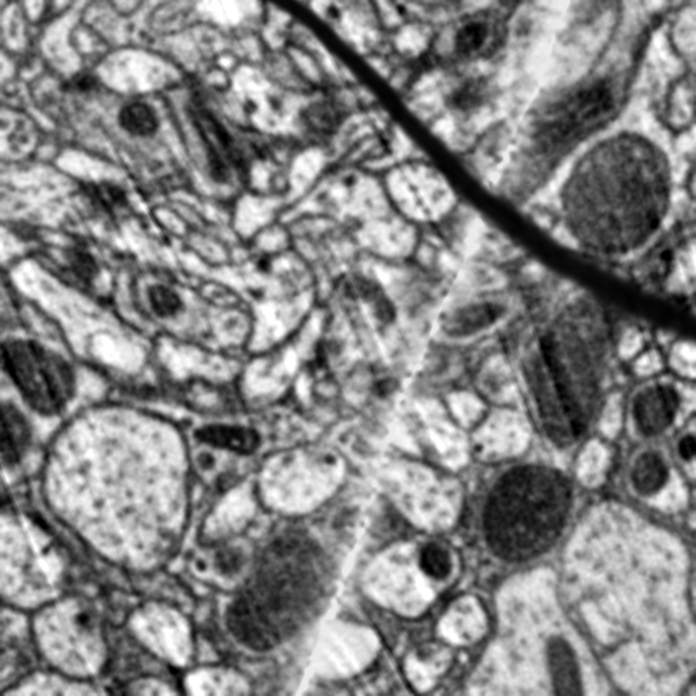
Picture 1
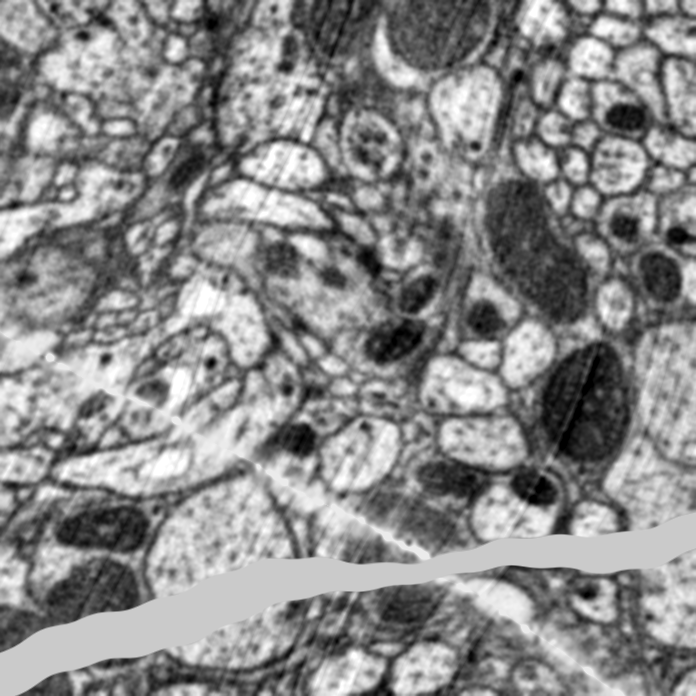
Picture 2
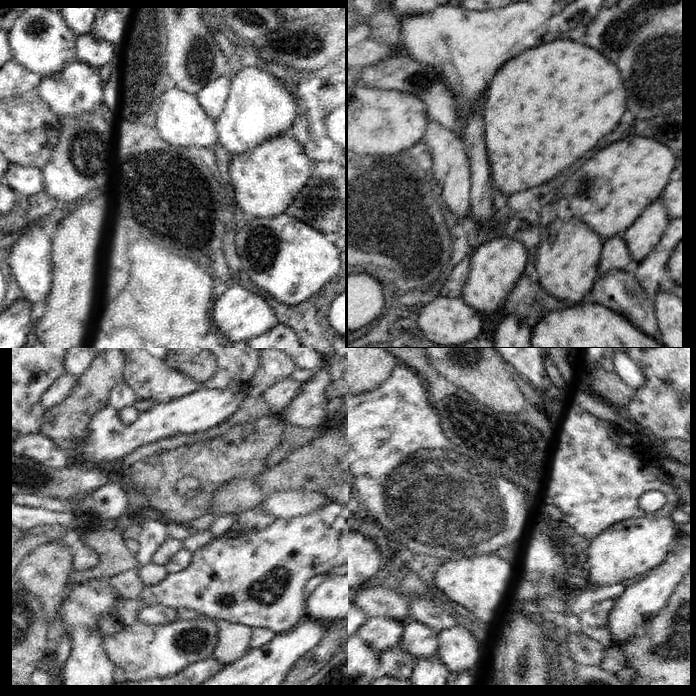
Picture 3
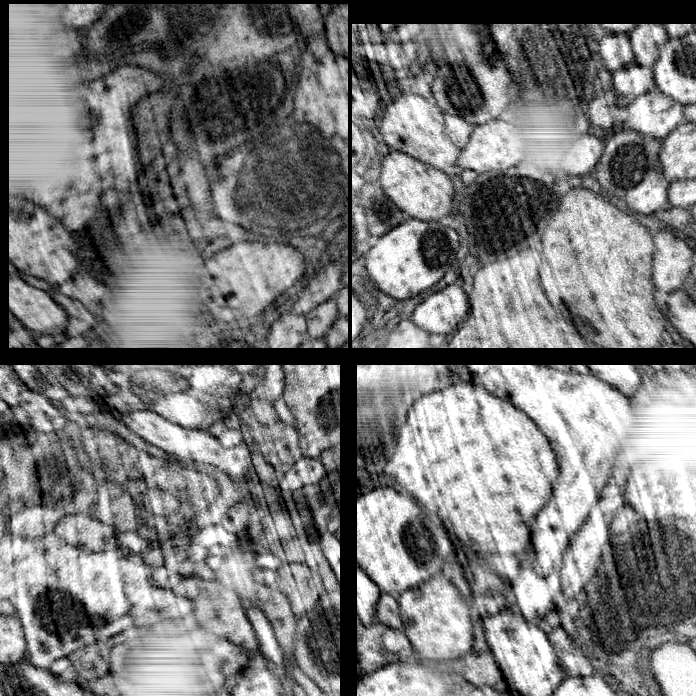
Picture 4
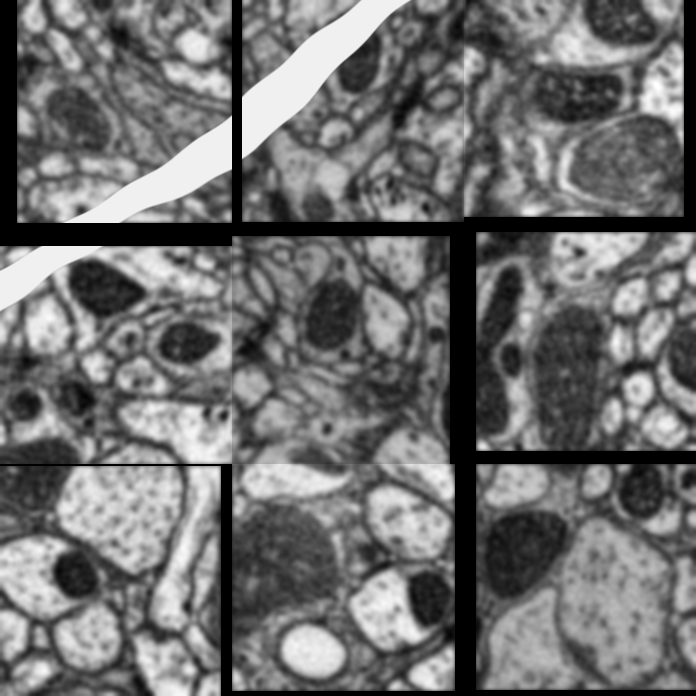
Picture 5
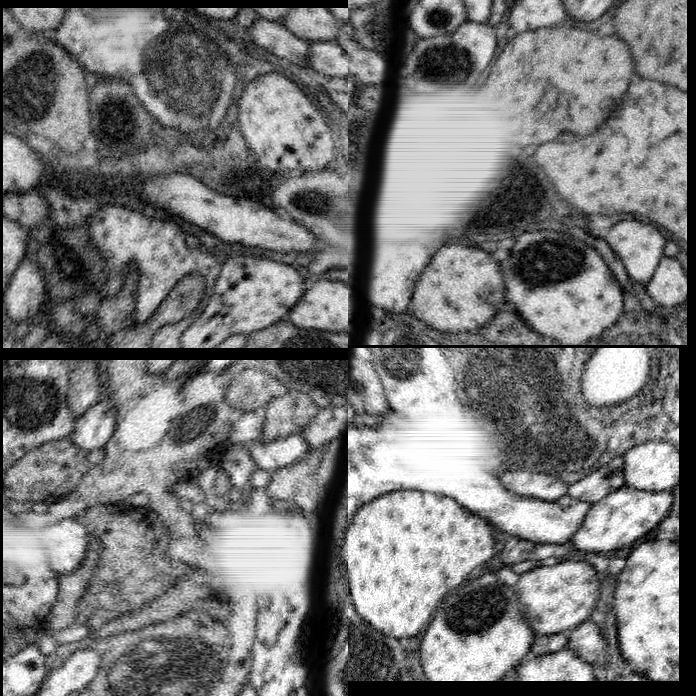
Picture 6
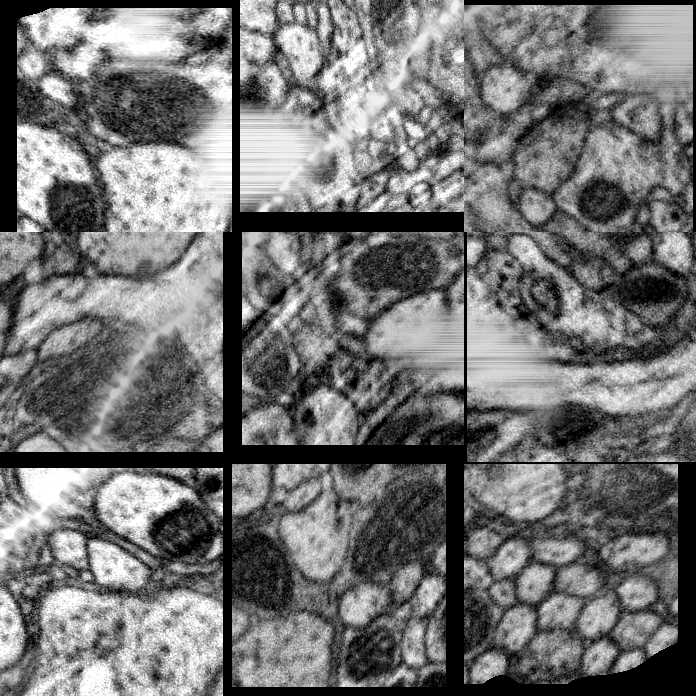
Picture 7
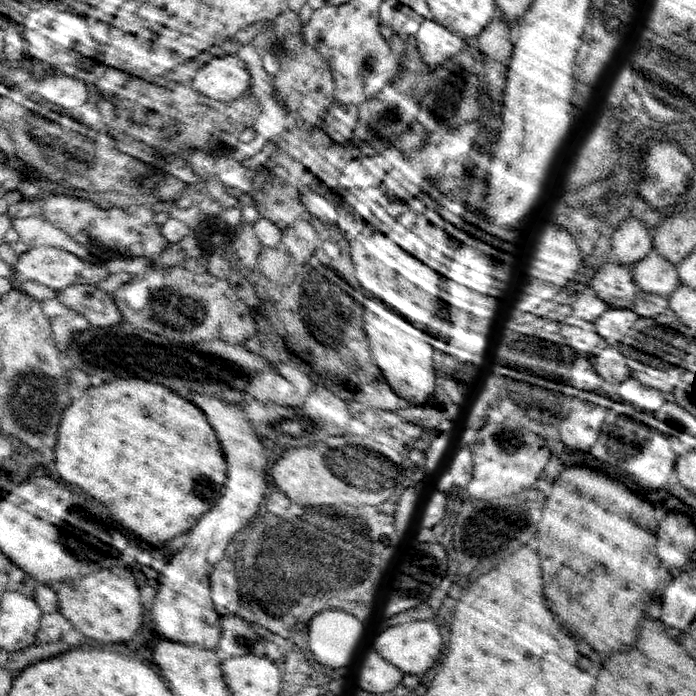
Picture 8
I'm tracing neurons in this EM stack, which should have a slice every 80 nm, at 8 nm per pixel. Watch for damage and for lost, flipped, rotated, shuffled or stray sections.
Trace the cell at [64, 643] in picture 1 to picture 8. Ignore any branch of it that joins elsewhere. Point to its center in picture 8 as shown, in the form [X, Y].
[105, 607]

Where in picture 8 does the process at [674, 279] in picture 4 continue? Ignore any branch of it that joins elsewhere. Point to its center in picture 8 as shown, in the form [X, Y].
[678, 535]

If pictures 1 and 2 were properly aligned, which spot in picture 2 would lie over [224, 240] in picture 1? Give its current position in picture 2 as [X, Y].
[148, 305]

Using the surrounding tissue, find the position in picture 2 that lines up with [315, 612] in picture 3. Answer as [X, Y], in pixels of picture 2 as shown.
[61, 459]

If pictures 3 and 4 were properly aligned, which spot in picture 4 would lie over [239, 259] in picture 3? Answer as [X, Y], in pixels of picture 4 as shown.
[452, 258]

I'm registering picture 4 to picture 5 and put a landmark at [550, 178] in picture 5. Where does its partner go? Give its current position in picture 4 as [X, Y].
[219, 204]

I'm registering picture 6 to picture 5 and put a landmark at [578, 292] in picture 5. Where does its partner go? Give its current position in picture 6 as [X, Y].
[338, 148]

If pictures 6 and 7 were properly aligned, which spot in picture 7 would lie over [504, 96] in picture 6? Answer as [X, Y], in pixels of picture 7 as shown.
[299, 664]

